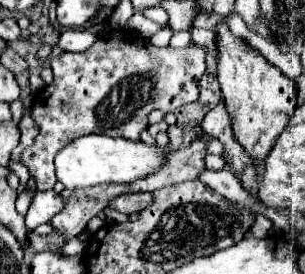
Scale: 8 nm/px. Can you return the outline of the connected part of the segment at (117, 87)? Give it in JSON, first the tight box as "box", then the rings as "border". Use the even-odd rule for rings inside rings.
{"box":[22,39,206,191],"border":[[[98,39],[82,53],[60,53],[52,57],[54,81],[42,89],[34,101],[30,115],[38,127],[34,145],[24,149],[22,163],[38,181],[38,191],[54,187],[54,157],[76,137],[102,133],[108,137],[124,137],[140,141],[140,133],[148,127],[152,109],[176,111],[178,107],[198,99],[198,81],[204,75],[206,49],[188,45],[186,49],[158,49],[150,41],[140,39]]]}

